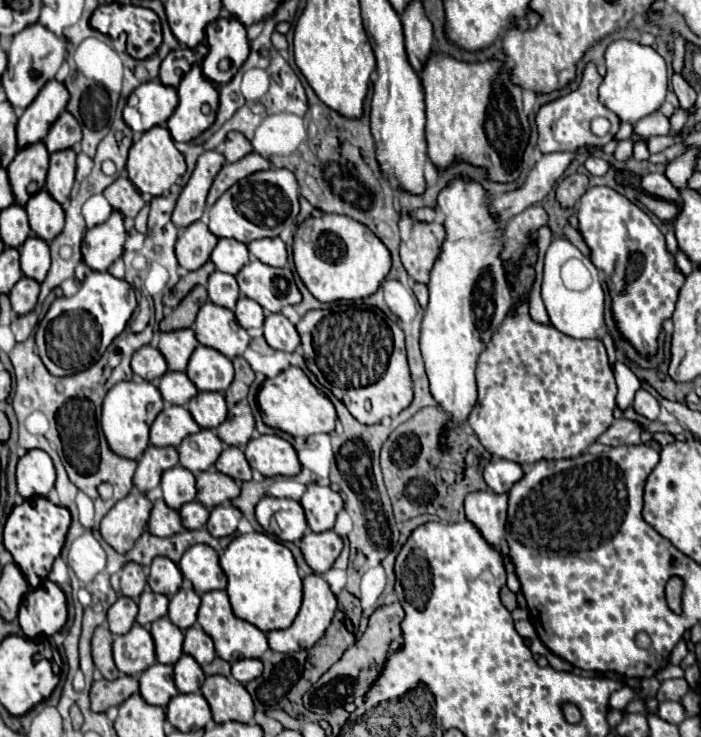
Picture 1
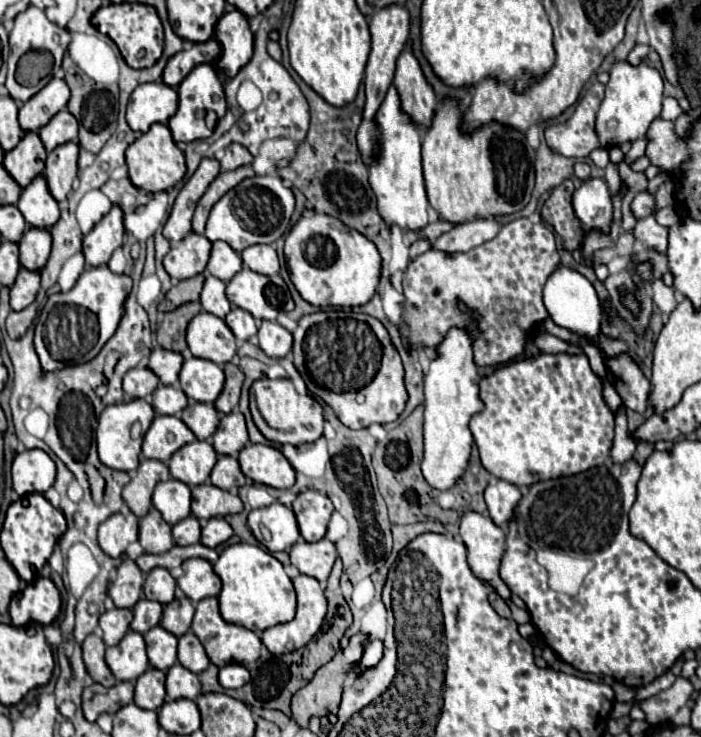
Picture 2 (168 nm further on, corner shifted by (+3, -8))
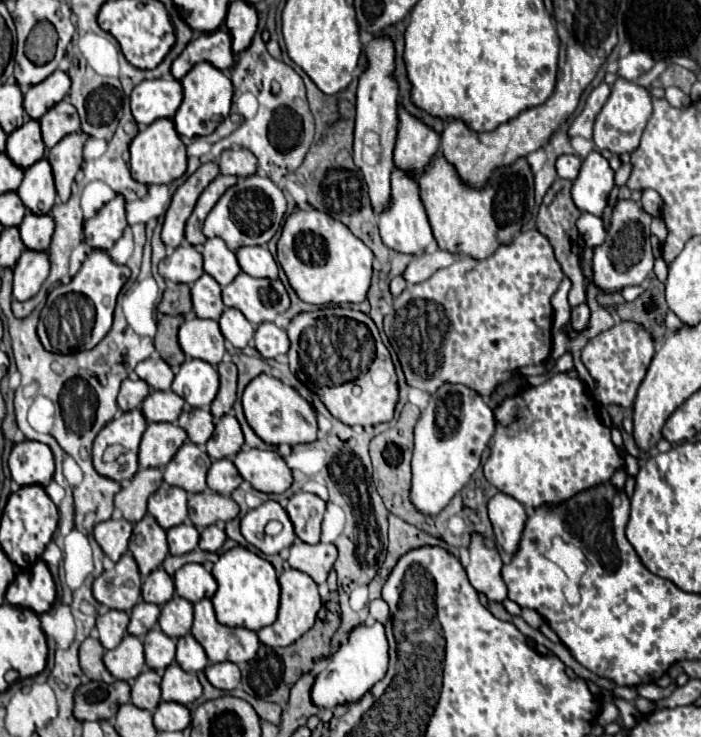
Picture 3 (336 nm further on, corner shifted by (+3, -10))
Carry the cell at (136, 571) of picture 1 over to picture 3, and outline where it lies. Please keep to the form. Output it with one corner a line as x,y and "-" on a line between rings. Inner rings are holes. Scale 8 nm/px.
125,553
111,571
103,571
93,581
93,597
109,607
129,613
141,599
141,577
131,553

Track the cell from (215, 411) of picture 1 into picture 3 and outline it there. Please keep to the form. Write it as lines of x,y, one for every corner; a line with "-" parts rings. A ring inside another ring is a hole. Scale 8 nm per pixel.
185,405
177,425
187,433
189,441
195,445
205,445
207,439
213,435
213,417
205,409
195,409

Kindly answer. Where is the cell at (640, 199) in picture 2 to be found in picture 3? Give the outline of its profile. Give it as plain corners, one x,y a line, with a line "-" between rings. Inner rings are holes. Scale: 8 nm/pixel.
617,201
609,219
609,229
605,229
605,241
597,247
593,247
593,259
591,259
591,269
593,269
593,283
595,287
605,293
621,293
623,287
631,285
641,285
649,273
653,271
653,251
651,251
651,215
643,211
643,207
635,201

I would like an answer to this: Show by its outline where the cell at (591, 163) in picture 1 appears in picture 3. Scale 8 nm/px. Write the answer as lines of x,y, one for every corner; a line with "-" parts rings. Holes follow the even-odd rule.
561,155
557,159
557,175
563,179
573,181
577,177
579,167
581,167
581,159
577,155

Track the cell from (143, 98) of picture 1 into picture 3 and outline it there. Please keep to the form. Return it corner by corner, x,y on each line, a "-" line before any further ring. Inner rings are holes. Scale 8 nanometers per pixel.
151,79
139,83
131,93
131,111
139,125
151,125
161,117
173,117
183,99
177,79

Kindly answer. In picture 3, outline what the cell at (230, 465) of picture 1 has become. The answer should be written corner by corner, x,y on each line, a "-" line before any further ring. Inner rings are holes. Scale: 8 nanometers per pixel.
219,459
211,465
209,475
207,475
207,485
211,491
219,495
231,495
241,483
243,479
231,459

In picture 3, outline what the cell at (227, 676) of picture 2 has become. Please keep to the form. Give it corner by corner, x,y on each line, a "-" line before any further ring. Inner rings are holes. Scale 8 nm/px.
213,663
205,667
205,677
209,679
209,683
217,689
223,691
231,691
239,685
241,681
241,671
235,663

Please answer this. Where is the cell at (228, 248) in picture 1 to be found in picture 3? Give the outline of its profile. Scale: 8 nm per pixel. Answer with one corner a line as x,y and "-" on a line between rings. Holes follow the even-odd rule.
219,237
207,239
201,253
203,253
205,273
209,273
221,287
229,285
241,273
235,253
227,249
223,239
219,239

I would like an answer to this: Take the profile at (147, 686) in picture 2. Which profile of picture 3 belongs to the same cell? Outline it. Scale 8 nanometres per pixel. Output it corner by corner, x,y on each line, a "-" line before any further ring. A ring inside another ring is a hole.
143,671
131,687
131,703
139,709
155,711
161,701
161,677
155,671

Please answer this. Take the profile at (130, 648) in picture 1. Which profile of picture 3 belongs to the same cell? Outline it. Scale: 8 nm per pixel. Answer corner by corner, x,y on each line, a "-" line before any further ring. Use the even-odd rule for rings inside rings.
125,635
123,641
119,643
119,647
115,647
111,651
105,651
103,659
105,659
105,667
109,669
109,673
115,679
133,681
145,665
143,643
141,643
139,637

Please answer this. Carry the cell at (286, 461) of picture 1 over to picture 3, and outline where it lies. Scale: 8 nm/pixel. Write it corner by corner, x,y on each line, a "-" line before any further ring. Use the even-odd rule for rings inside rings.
243,449
233,459
241,477
263,493
283,493
291,487
291,469
277,451

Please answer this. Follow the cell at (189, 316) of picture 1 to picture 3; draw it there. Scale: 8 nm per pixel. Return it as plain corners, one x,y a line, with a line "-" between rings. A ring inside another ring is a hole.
157,313
157,335
155,335
155,349
159,351
161,359
173,367
173,371
179,369
179,365
185,361
185,355
177,341
177,329
183,323
183,317
177,315
163,315

